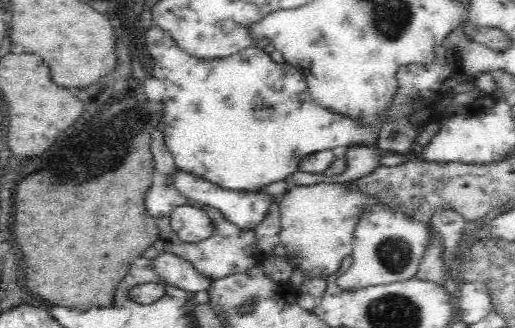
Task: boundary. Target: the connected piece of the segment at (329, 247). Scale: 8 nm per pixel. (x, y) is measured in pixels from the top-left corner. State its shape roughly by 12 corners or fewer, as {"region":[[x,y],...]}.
{"region":[[348,182],[295,186],[279,204],[292,271],[327,280],[355,250]]}

